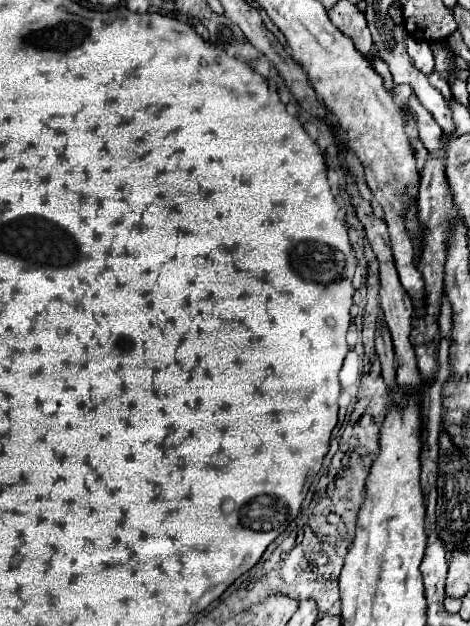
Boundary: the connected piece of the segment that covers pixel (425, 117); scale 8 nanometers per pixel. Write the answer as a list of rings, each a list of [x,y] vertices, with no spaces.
[[[411,95],[411,99],[409,99],[409,107],[413,109],[413,113],[417,117],[421,143],[427,147],[427,151],[431,155],[439,155],[439,151],[443,149],[443,141],[441,141],[441,131],[443,129],[435,123],[435,119],[431,117],[431,113],[415,99],[415,95]]]

